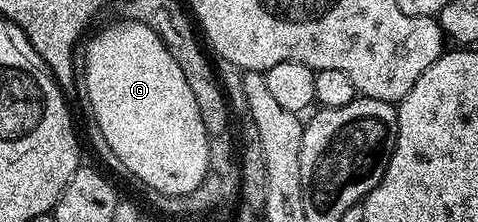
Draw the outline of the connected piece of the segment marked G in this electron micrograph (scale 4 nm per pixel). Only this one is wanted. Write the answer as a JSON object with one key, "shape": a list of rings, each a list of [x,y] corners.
{"shape":[[[122,19],[116,25],[107,25],[91,42],[87,45],[87,54],[81,57],[81,85],[87,88],[87,101],[91,104],[91,113],[95,116],[95,125],[99,128],[99,133],[103,136],[105,144],[111,148],[111,153],[140,181],[143,185],[148,185],[151,189],[156,189],[159,193],[164,193],[164,198],[174,199],[194,194],[199,185],[207,178],[208,169],[212,168],[211,161],[211,141],[205,123],[201,123],[201,111],[197,111],[197,99],[193,99],[193,91],[189,88],[189,83],[185,83],[185,75],[181,72],[181,67],[177,67],[177,59],[165,47],[161,38],[152,31],[145,23]]]}

